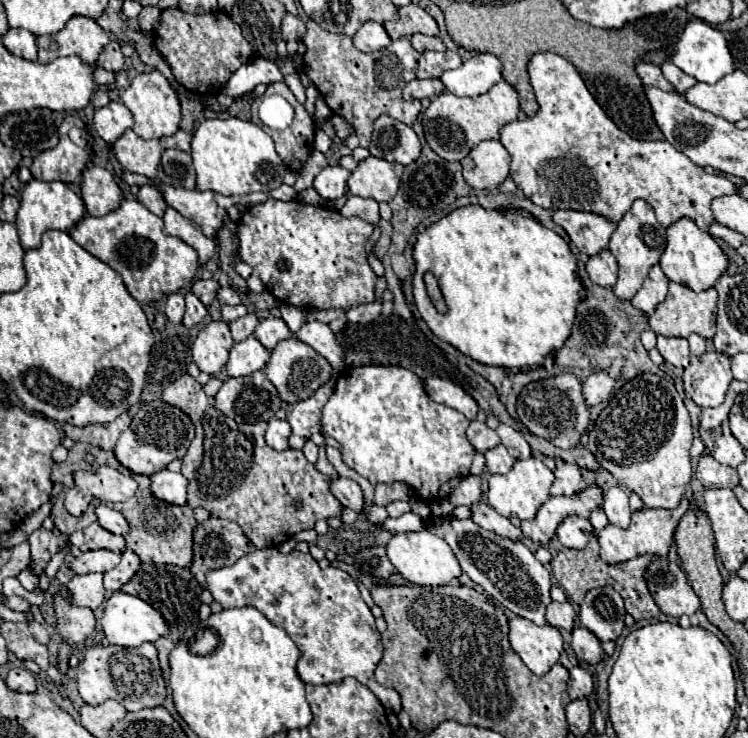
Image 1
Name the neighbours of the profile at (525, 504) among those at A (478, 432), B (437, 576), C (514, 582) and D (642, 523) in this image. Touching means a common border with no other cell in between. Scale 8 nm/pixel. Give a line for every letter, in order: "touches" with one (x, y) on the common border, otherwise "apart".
A: apart
B: apart
C: apart
D: apart

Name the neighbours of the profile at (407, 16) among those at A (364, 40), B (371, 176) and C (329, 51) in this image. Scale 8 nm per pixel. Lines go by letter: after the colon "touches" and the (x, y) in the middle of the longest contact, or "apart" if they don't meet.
A: touches (386, 32)
B: apart
C: touches (401, 37)

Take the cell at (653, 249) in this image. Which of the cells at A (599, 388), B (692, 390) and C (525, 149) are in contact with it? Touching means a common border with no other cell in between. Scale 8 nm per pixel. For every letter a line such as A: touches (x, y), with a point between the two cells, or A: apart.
A: apart
B: apart
C: touches (649, 206)

